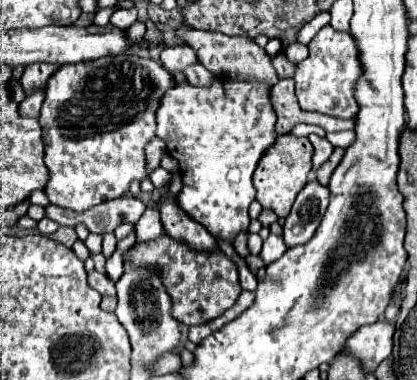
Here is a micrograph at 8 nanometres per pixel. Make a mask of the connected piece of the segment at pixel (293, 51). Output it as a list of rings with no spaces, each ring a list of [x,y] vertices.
[[[288,46],[286,50],[284,50],[284,54],[288,56],[288,60],[290,62],[300,62],[300,60],[304,60],[306,56],[308,56],[308,48],[306,46]]]

